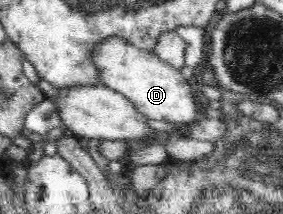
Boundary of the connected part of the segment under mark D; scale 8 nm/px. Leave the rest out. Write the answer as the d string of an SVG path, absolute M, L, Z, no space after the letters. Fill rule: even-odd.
M115 36L115 40L102 40L93 50L95 66L101 76L101 84L127 97L139 112L151 120L165 122L191 122L197 114L191 86L180 69L163 63L155 53Z

